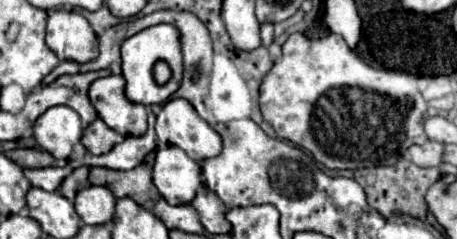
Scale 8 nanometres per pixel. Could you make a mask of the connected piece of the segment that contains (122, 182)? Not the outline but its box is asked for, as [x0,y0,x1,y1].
[90,163,160,211]

